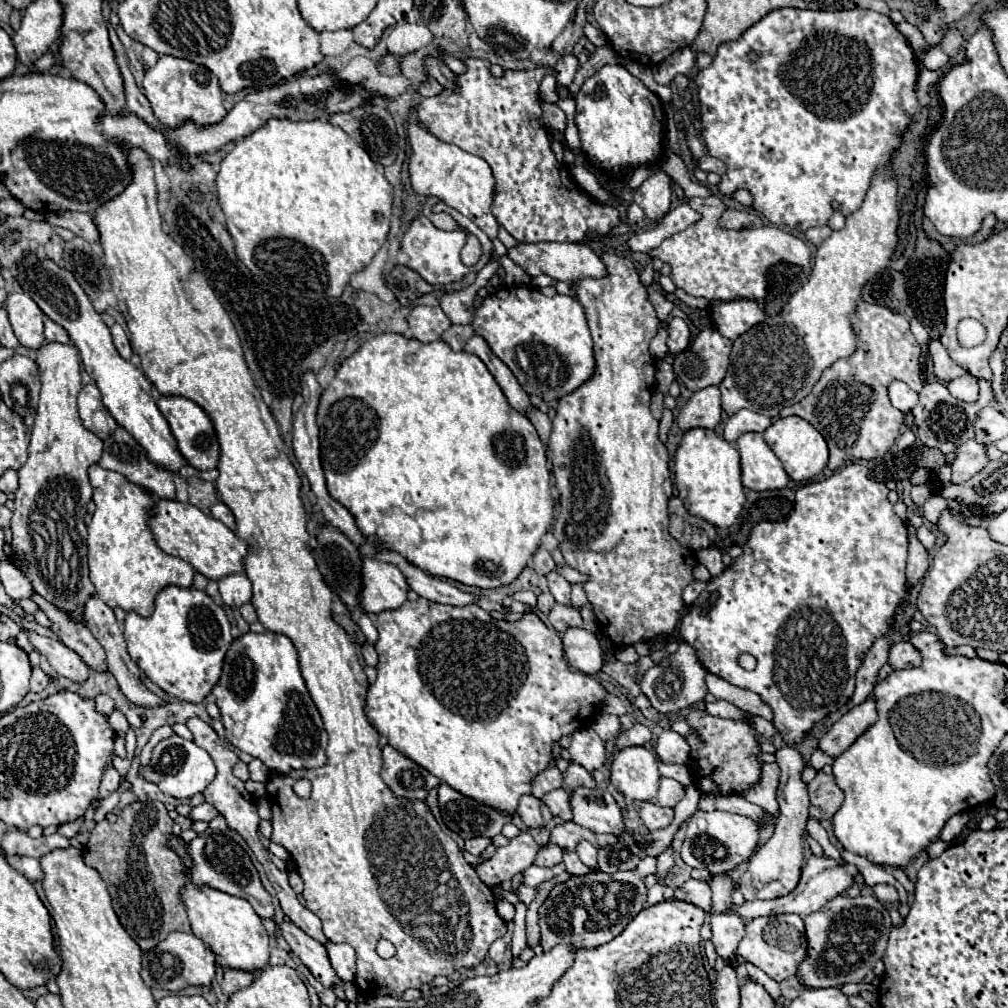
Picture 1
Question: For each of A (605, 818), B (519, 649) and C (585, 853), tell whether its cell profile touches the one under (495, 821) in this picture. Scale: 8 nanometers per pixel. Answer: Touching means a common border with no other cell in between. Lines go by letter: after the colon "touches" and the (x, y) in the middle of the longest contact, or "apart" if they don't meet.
A: apart
B: touches (474, 799)
C: apart

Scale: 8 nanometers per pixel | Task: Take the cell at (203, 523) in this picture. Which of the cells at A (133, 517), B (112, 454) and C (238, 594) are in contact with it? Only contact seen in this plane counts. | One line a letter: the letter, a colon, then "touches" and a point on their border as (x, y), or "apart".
A: touches (160, 546)
B: touches (167, 498)
C: touches (230, 574)

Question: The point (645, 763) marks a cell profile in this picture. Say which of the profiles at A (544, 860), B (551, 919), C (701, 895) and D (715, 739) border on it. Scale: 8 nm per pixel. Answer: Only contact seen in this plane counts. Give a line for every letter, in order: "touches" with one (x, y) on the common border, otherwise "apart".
A: apart
B: apart
C: apart
D: apart

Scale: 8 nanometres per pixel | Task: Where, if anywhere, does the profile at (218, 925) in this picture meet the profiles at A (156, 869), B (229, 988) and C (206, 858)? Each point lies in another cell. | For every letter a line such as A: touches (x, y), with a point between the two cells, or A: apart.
A: touches (184, 903)
B: touches (241, 970)
C: touches (225, 892)

